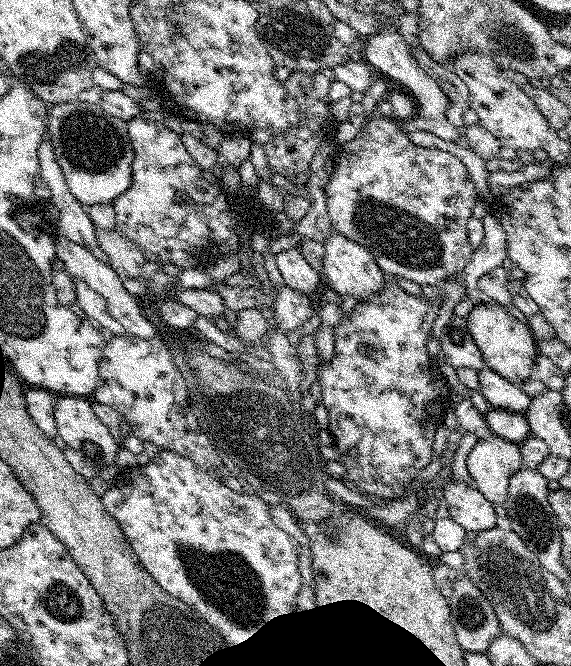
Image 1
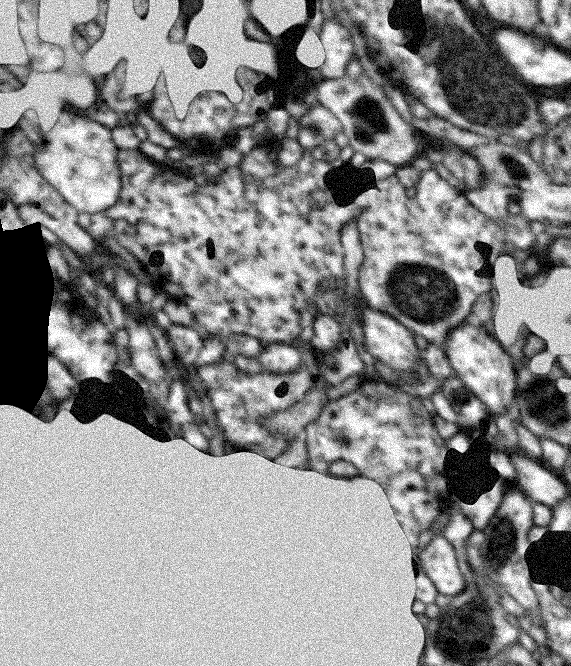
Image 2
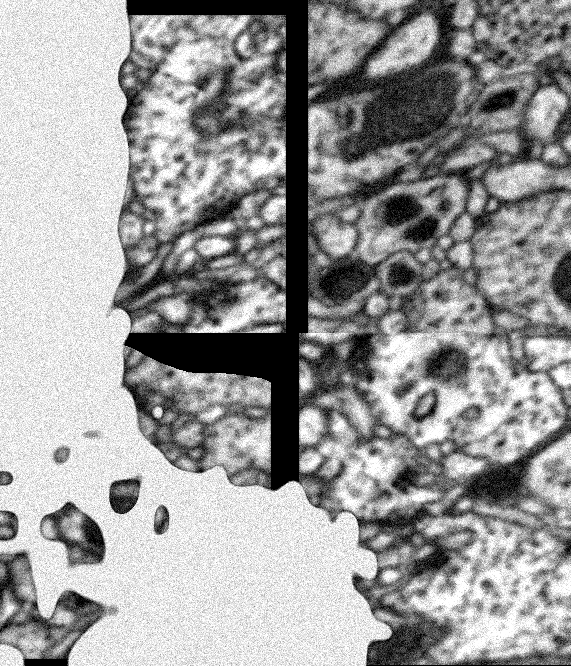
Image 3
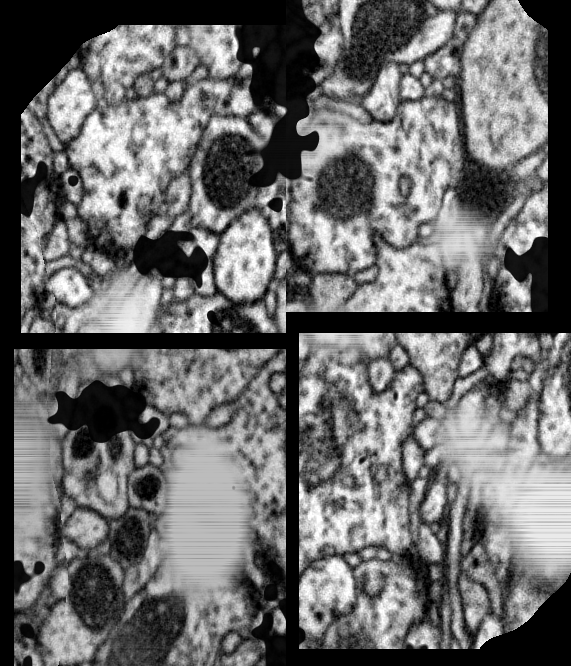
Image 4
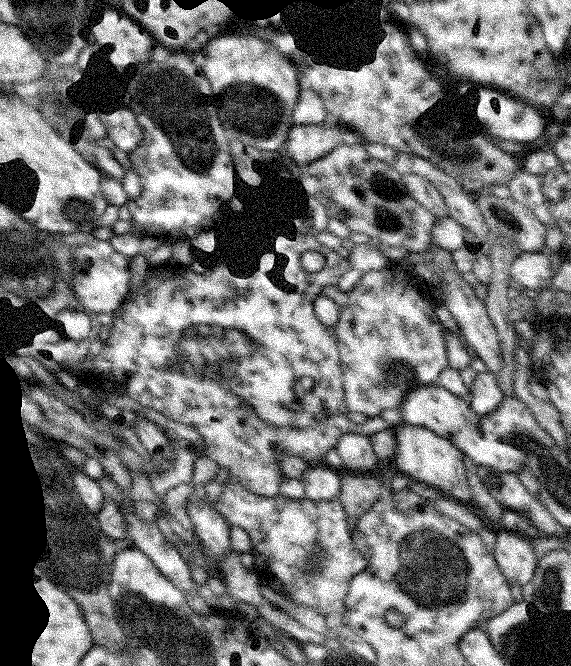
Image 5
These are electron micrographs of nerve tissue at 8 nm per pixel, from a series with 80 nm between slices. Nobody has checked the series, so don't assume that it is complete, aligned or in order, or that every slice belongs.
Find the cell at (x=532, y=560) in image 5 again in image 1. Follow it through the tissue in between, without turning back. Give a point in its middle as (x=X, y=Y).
(x=493, y=461)

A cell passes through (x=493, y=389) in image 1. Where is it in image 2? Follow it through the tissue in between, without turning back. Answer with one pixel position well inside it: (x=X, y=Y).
(x=538, y=483)

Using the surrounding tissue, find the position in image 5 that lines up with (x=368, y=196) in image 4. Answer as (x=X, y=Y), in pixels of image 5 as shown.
(x=411, y=582)

